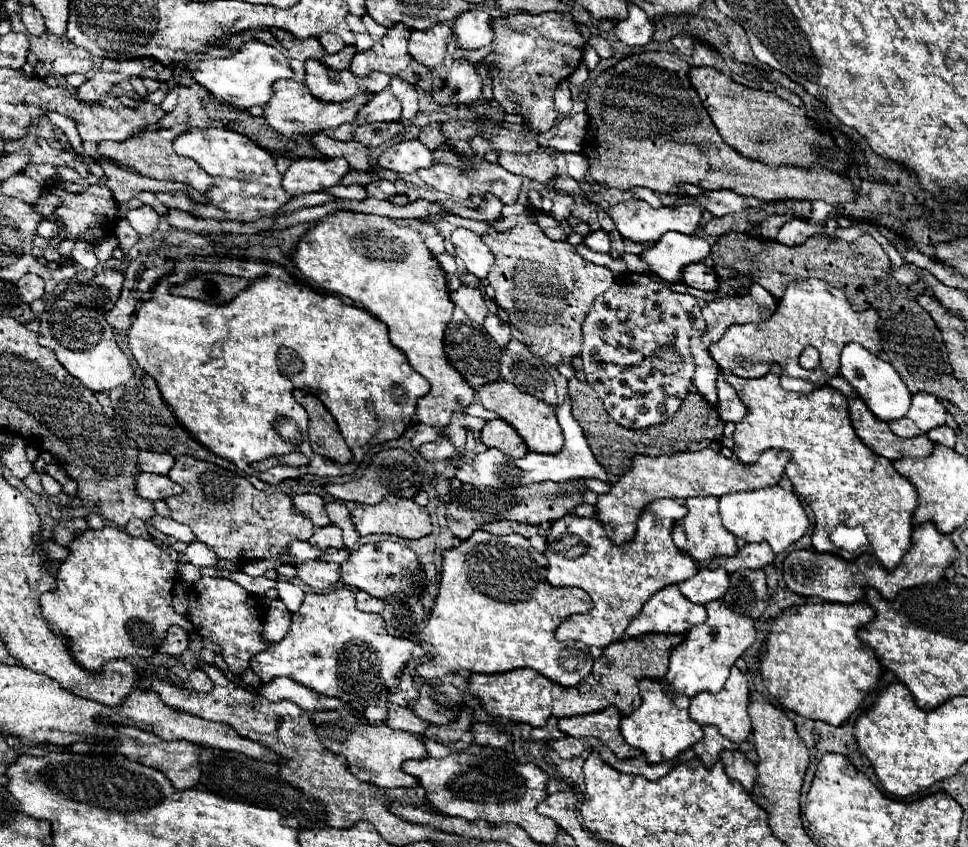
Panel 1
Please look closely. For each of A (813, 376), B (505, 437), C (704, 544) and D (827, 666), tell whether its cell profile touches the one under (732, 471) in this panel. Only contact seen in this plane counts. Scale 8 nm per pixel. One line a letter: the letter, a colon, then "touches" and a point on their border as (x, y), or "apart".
A: apart
B: apart
C: touches (701, 496)
D: apart

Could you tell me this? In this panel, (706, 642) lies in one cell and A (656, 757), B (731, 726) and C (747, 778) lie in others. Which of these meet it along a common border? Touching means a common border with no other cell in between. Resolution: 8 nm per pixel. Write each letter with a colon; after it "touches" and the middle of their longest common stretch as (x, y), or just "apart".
A: touches (671, 694)
B: touches (719, 690)
C: apart

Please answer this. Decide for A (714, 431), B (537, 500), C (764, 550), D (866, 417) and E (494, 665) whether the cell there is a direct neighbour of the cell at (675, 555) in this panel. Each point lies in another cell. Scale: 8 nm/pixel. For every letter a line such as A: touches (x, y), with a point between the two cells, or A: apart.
A: apart
B: touches (562, 516)
C: apart
D: apart
E: touches (571, 614)

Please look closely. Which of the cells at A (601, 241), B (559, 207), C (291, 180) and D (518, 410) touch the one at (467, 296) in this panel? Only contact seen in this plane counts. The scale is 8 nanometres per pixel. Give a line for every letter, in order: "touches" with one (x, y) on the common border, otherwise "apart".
A: apart
B: apart
C: apart
D: apart

